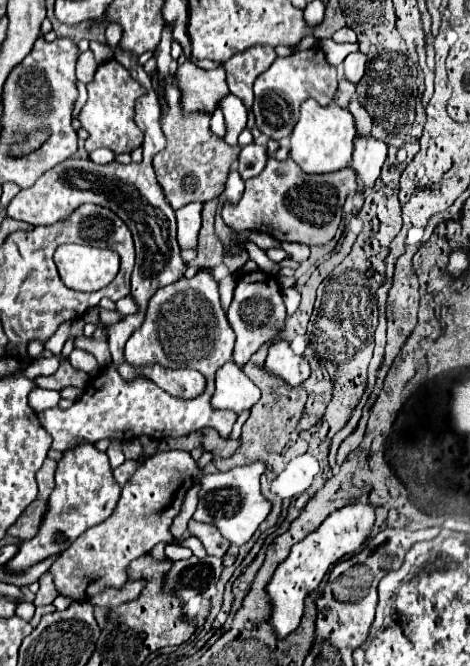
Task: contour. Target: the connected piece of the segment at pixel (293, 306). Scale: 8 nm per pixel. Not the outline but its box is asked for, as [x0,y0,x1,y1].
[282,285,300,316]

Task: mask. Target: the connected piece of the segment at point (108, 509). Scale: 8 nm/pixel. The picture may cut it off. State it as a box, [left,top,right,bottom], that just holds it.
[6,442,120,574]

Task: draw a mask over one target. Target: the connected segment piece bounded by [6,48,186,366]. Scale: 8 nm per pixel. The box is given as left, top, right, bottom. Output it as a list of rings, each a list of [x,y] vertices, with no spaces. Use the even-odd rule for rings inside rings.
[[[116,48],[114,58],[120,60],[130,74],[146,88],[146,94],[138,100],[136,104],[136,122],[144,130],[144,158],[138,164],[120,164],[120,162],[110,162],[110,164],[96,164],[90,158],[88,160],[78,160],[70,158],[66,162],[60,162],[58,166],[46,170],[34,186],[20,190],[20,194],[10,202],[6,214],[14,220],[24,220],[34,226],[50,226],[54,222],[60,222],[62,218],[68,218],[78,206],[82,204],[100,204],[108,206],[116,216],[120,216],[126,226],[130,228],[136,244],[136,268],[132,272],[132,298],[138,304],[138,312],[122,318],[120,322],[108,326],[108,344],[112,350],[112,362],[118,366],[122,364],[122,348],[130,334],[142,326],[142,318],[146,314],[146,302],[150,300],[150,294],[154,290],[172,284],[184,276],[186,264],[180,258],[180,248],[176,242],[176,218],[174,210],[166,202],[162,188],[156,182],[156,174],[152,168],[152,158],[156,152],[160,152],[166,146],[166,138],[160,130],[158,118],[160,118],[160,106],[158,106],[158,94],[152,86],[150,76],[144,72],[144,68],[138,64],[136,56],[130,56],[126,52],[120,52]]]

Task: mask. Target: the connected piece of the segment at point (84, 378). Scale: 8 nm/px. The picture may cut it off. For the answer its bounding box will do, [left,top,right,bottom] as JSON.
[36,360,90,390]

